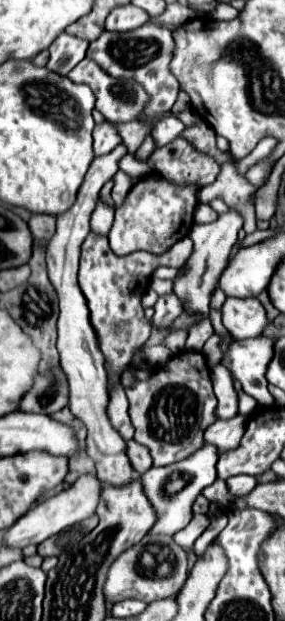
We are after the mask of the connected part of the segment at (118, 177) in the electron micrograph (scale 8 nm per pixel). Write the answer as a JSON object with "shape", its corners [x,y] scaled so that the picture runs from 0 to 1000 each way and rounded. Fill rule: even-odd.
{"shape":[[[432,275],[404,279],[404,285],[396,285],[396,308],[389,308],[404,333],[418,333],[418,327],[432,327],[432,320],[439,320],[446,308],[460,304],[460,298],[467,298],[467,291],[460,291],[460,285],[446,279],[432,279]]]}

